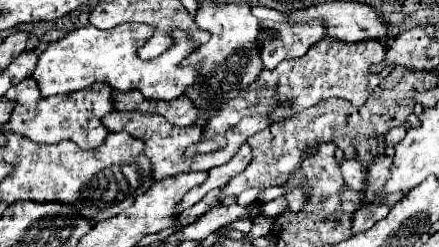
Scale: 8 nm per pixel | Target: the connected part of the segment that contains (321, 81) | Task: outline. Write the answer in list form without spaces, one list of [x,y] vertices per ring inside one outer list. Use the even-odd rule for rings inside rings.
[[[323,38],[321,42],[313,44],[305,56],[285,60],[273,70],[263,70],[255,82],[241,90],[241,94],[235,98],[235,104],[241,104],[241,116],[273,112],[273,116],[277,116],[277,122],[327,98],[345,98],[351,104],[361,106],[369,96],[369,80],[377,66],[383,66],[385,54],[387,44],[381,40],[361,40],[349,44],[337,38]],[[285,100],[293,102],[293,108],[289,112],[281,112],[279,108]]]

